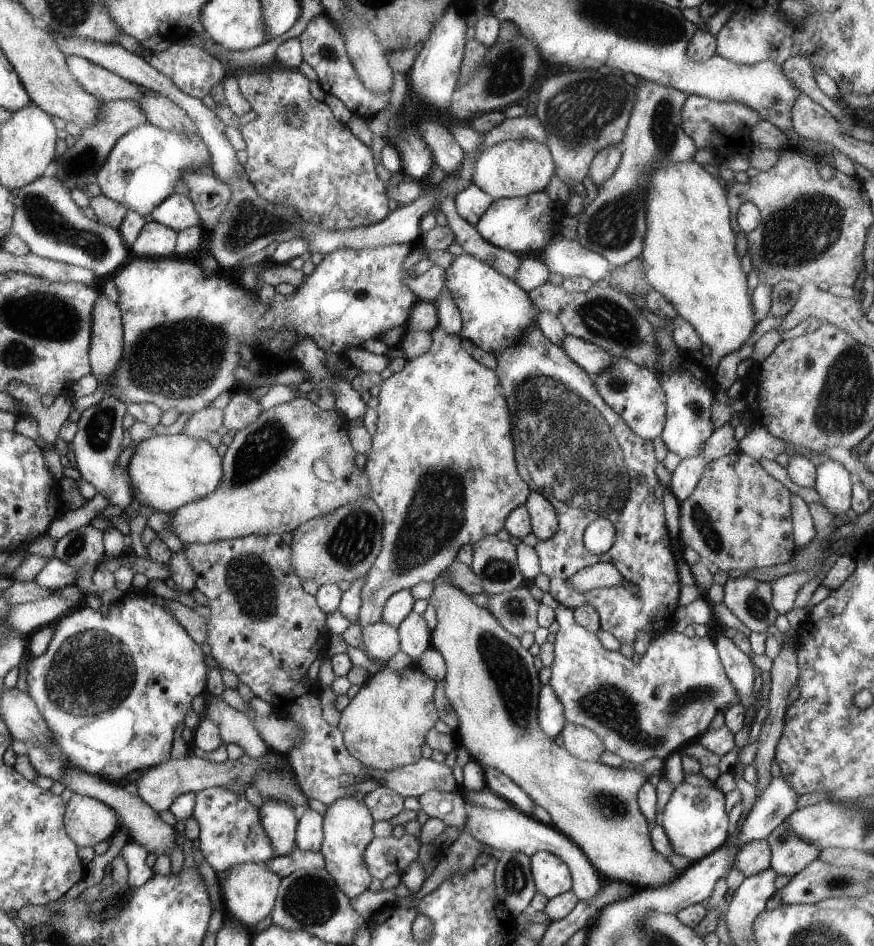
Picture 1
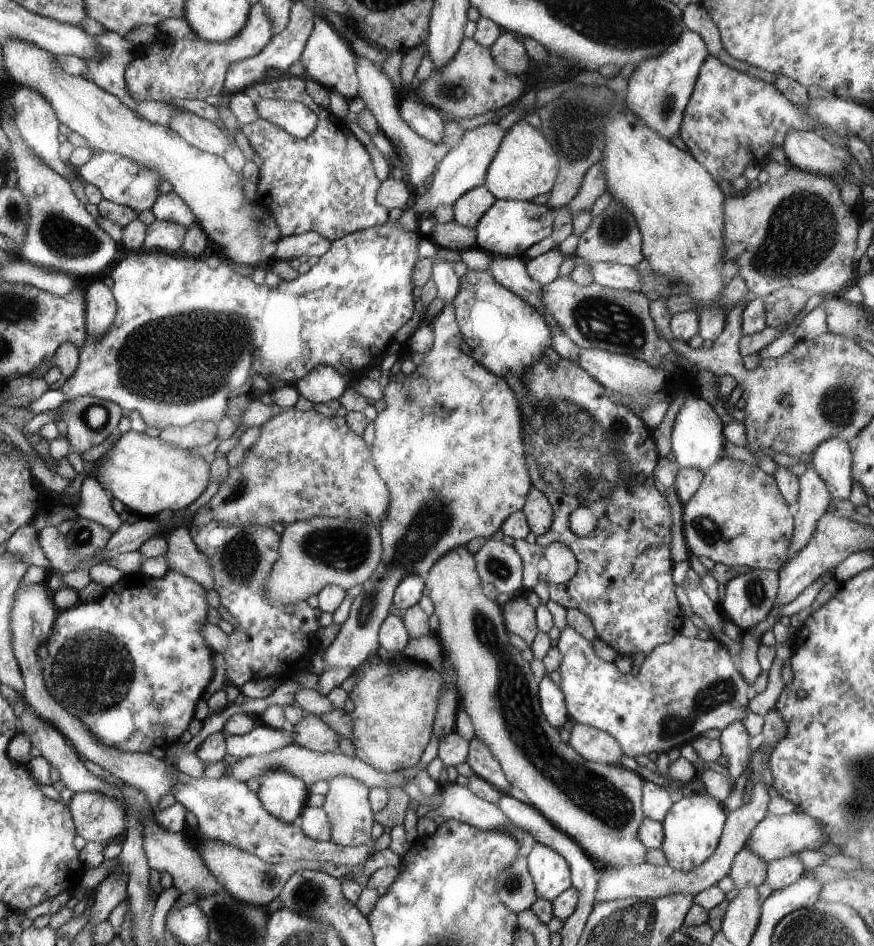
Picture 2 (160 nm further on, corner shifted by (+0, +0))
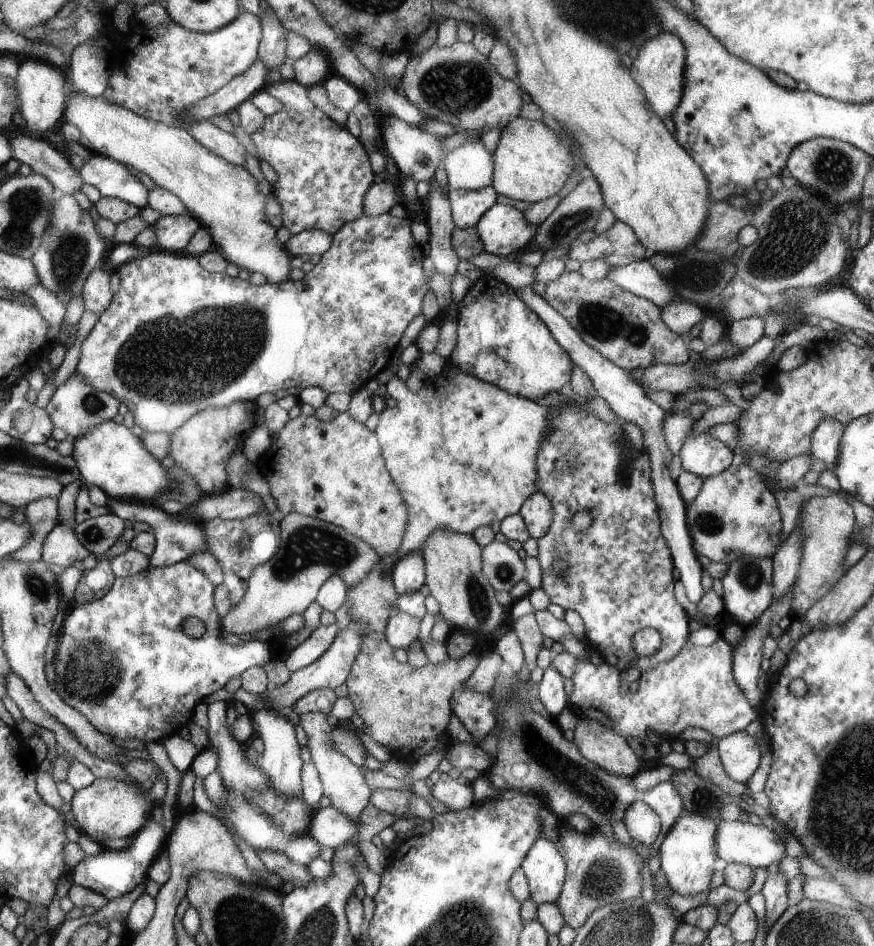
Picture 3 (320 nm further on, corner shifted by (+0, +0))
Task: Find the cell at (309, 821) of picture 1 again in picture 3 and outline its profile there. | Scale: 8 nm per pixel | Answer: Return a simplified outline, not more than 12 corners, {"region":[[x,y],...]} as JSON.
{"region":[[320,808],[307,835],[338,848],[357,833],[339,808]]}

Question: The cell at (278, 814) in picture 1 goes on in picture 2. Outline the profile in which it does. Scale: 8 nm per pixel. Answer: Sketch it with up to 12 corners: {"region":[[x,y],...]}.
{"region":[[282,769],[258,779],[264,808],[297,822],[310,795],[299,776]]}

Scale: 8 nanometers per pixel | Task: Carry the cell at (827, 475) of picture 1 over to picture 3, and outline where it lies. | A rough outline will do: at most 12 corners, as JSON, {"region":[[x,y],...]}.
{"region":[[835,418],[818,423],[811,436],[814,459],[833,470],[844,426]]}

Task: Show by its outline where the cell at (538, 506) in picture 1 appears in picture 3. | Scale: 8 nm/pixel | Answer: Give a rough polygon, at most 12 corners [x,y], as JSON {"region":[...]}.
{"region":[[540,490],[529,496],[520,516],[529,536],[542,538],[553,524],[553,503]]}

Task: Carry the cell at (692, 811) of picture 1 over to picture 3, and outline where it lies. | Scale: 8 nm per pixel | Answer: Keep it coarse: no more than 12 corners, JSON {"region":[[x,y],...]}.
{"region":[[685,812],[658,851],[672,893],[712,889],[718,823]]}

